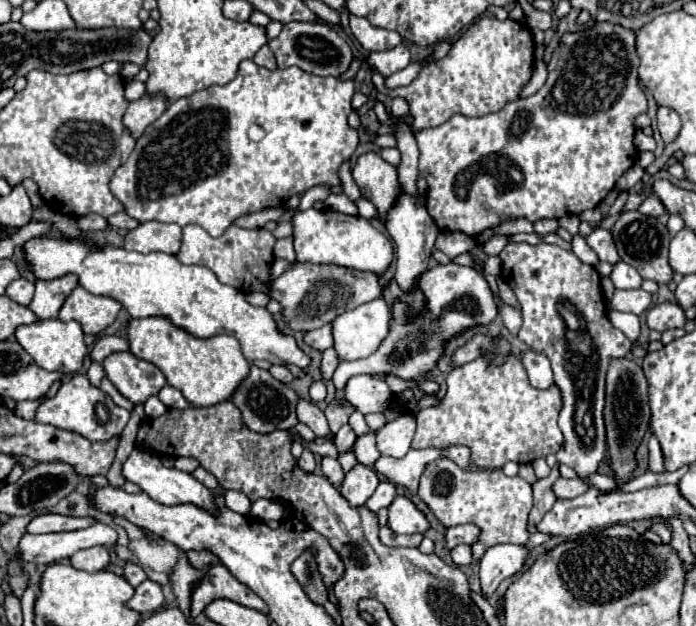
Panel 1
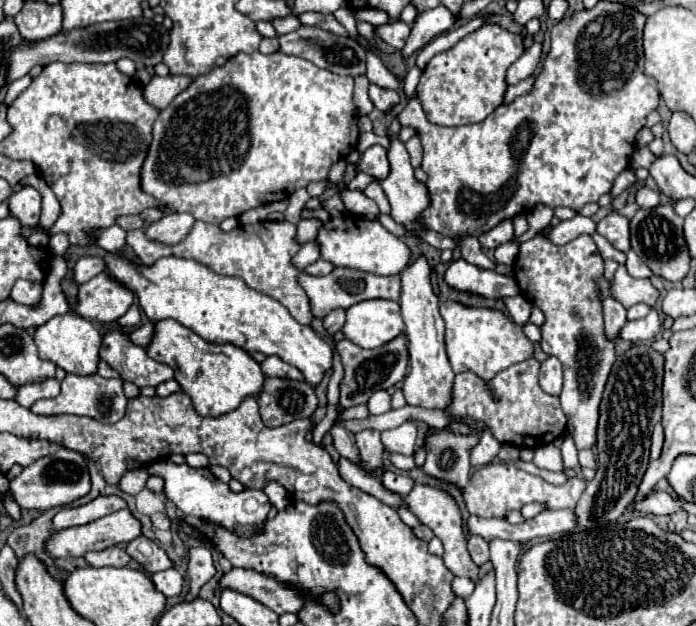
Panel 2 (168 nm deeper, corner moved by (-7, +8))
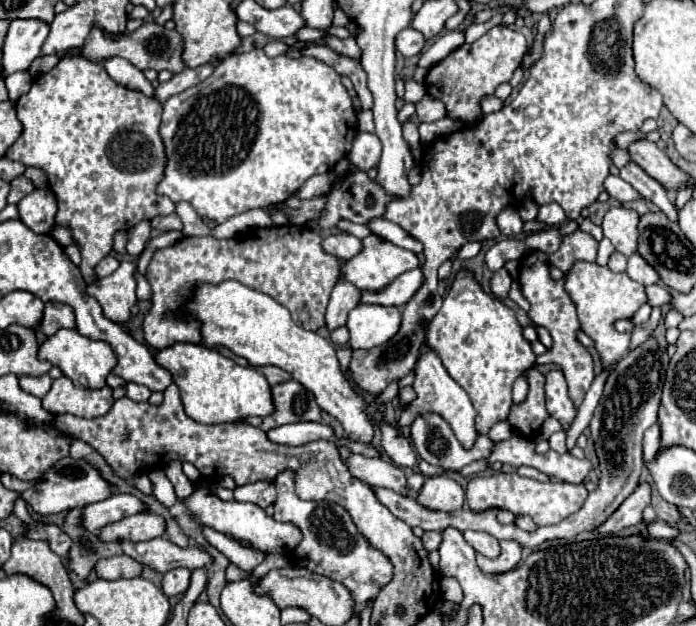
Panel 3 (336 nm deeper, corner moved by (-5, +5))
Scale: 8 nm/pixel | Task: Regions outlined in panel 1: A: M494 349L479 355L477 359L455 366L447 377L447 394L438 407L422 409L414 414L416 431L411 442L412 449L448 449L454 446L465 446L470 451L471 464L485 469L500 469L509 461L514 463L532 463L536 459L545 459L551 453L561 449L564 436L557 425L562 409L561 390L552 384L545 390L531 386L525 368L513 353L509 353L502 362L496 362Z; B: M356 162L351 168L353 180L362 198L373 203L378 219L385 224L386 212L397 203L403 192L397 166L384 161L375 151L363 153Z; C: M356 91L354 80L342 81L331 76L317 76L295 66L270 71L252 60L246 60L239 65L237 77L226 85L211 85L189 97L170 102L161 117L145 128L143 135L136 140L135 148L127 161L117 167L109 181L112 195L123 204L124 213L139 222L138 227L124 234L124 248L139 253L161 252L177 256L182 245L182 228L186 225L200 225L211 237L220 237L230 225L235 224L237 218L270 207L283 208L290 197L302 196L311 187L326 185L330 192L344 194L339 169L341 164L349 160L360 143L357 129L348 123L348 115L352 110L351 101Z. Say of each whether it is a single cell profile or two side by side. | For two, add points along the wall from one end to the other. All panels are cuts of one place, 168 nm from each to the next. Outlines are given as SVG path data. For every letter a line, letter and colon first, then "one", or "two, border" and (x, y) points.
A: one
B: one
C: two, border (139, 224), (147, 220), (158, 220), (161, 222), (176, 222), (182, 227)

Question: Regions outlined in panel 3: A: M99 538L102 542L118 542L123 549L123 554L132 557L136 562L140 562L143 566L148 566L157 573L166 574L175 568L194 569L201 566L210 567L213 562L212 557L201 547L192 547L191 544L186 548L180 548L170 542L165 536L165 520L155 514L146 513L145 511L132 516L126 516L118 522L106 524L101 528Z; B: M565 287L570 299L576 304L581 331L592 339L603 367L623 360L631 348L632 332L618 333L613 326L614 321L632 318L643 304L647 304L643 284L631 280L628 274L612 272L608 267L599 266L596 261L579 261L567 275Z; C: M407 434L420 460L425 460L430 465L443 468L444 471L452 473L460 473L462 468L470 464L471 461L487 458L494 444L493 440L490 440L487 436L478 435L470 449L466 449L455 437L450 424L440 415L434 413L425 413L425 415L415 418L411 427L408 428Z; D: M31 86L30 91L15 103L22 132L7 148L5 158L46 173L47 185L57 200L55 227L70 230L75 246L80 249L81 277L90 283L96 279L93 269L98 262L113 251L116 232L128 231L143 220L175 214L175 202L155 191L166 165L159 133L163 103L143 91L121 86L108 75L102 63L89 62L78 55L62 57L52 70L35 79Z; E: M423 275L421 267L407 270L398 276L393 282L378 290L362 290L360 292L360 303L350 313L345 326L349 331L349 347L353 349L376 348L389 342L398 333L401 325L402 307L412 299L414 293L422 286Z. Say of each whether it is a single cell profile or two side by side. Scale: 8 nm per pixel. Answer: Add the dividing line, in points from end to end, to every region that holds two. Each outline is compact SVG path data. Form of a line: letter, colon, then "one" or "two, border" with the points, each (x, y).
A: two, border (164, 535), (134, 542), (122, 540), (119, 543)
B: one
C: one
D: one
E: two, border (360, 303), (395, 305), (401, 308)

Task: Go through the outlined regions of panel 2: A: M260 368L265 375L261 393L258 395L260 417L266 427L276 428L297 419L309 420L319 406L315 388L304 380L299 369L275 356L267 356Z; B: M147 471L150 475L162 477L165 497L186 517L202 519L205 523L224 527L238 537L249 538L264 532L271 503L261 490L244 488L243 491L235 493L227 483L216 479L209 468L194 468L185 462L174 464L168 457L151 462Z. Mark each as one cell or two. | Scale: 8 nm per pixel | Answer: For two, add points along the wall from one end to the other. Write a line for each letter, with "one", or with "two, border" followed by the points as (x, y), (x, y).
A: two, border (265, 377), (285, 377), (303, 380)
B: one

